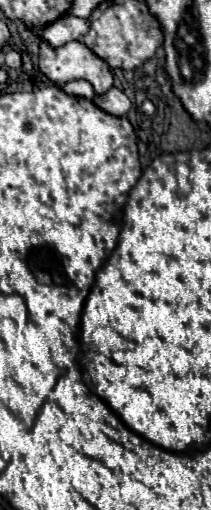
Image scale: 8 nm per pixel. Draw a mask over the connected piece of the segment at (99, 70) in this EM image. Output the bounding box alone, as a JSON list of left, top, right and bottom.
[40,40,112,96]

